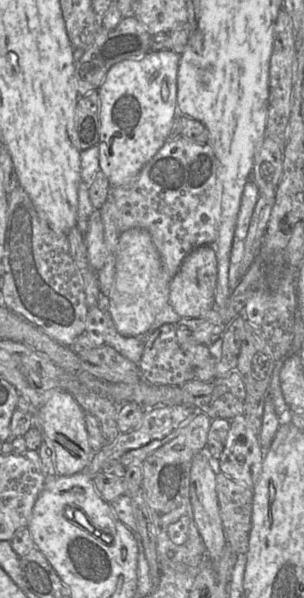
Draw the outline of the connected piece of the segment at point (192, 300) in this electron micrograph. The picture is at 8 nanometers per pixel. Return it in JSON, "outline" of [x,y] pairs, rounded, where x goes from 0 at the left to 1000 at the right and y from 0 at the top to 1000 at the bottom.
{"outline":[[[704,410],[658,411],[602,435],[586,455],[563,467],[556,507],[595,532],[655,532],[707,512],[717,465],[717,436]]]}

